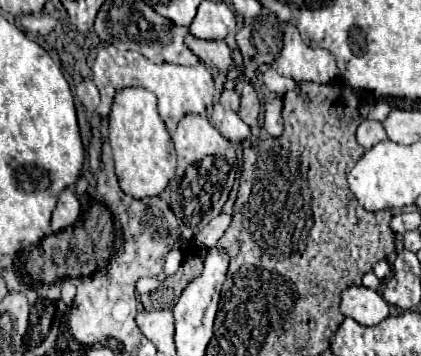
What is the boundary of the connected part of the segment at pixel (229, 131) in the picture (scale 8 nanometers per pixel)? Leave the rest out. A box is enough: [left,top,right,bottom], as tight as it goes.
[212,103,250,143]

